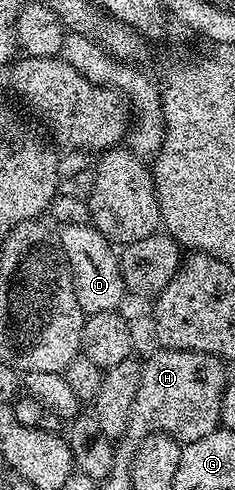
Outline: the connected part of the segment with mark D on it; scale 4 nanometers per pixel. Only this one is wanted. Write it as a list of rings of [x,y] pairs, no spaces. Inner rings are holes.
[[[91,224],[86,226],[66,226],[58,232],[60,245],[64,248],[64,256],[68,259],[68,269],[72,271],[72,285],[74,286],[74,298],[78,298],[78,306],[89,316],[102,314],[103,312],[115,312],[126,299],[124,283],[122,282],[122,270],[117,249],[105,238],[97,228]]]

